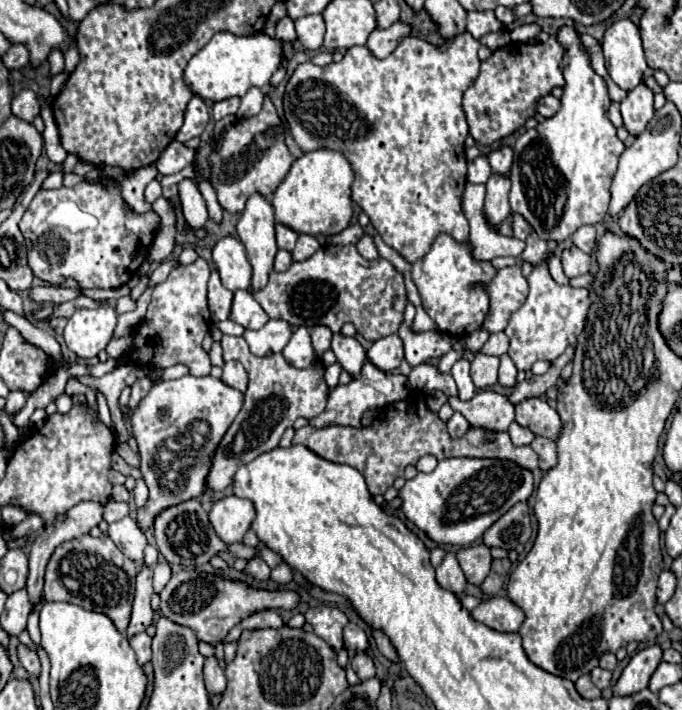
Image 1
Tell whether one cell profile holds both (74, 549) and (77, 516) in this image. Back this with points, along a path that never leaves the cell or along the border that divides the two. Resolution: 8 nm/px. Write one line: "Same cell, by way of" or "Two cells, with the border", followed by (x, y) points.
Two cells, with the border (43, 594), (45, 572), (56, 547), (60, 543), (70, 541), (70, 539), (77, 539), (89, 534)

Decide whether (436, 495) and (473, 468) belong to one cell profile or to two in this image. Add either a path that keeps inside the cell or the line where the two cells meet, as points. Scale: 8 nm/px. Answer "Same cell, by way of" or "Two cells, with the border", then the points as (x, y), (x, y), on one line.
Same cell, by way of (429, 485)

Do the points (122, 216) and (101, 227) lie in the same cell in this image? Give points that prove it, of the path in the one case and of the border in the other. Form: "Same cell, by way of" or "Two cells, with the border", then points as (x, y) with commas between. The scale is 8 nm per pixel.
Same cell, by way of (110, 219)

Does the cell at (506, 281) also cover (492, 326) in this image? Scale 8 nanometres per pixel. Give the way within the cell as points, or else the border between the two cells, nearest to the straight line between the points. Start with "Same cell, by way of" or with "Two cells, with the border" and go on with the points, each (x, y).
Same cell, by way of (497, 315)

